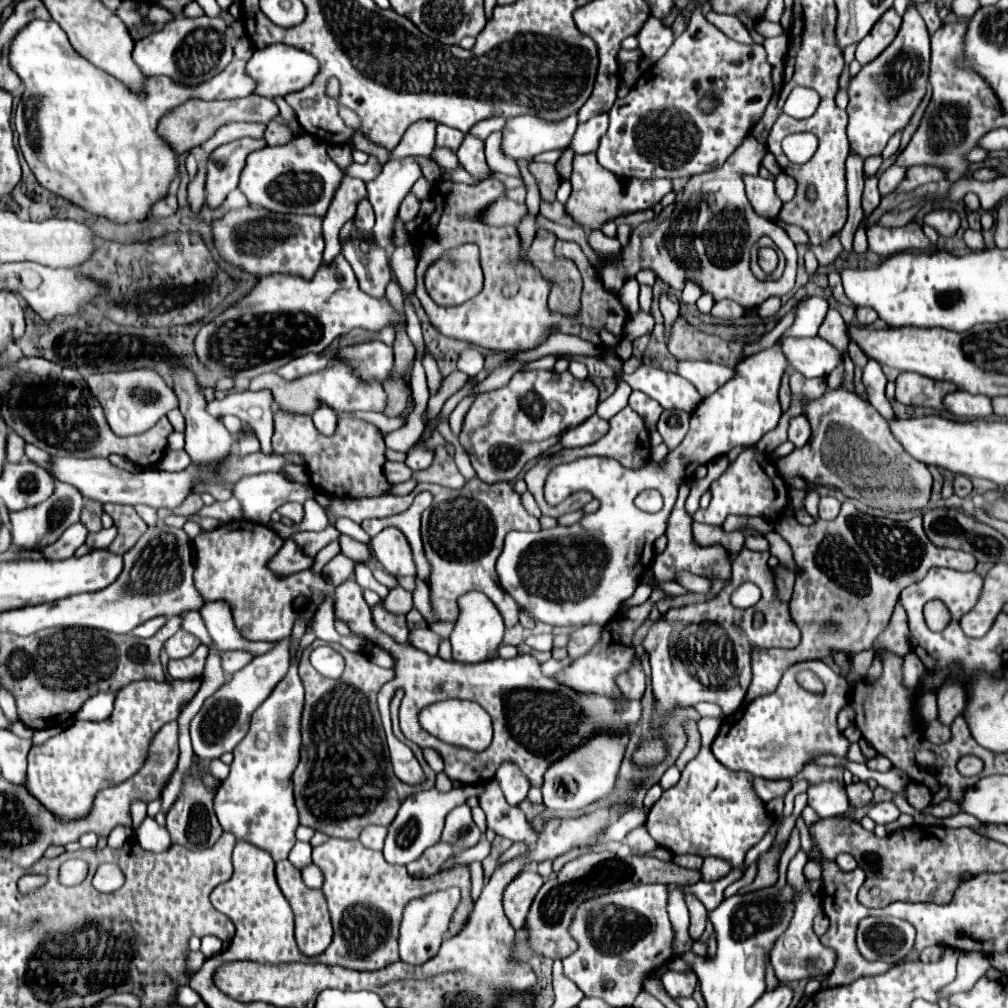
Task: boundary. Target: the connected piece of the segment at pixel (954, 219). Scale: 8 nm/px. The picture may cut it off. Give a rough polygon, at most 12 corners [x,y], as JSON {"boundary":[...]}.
{"boundary":[[932,210],[924,224],[940,236],[954,236],[960,218],[952,210]]}

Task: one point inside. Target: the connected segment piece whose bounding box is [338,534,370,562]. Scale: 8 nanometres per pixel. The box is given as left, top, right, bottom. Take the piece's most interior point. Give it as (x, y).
(356, 550)

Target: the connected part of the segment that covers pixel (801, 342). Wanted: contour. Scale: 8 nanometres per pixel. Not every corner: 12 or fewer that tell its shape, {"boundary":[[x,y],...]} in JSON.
{"boundary":[[814,338],[778,340],[788,364],[816,378],[830,374],[840,354]]}

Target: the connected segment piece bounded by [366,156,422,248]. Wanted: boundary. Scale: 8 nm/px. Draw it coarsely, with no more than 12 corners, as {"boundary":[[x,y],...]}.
{"boundary":[[416,156],[390,158],[368,182],[374,236],[392,248],[394,216],[422,176]]}

